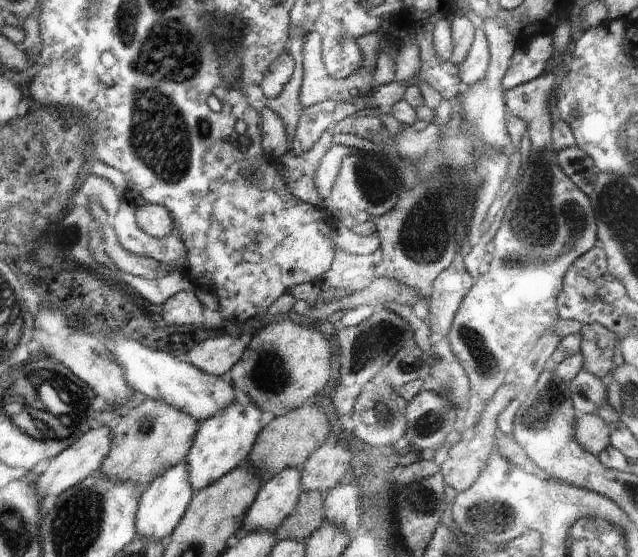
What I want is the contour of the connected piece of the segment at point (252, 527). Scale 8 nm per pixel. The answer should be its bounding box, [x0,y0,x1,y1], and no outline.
[242,468,303,533]

